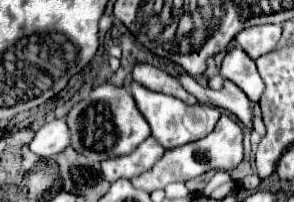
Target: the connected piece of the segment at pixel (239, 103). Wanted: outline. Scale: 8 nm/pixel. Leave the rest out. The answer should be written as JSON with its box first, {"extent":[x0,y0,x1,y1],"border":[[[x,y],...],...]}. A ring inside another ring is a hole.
{"extent":[178,74,252,128],"border":[[[182,74],[178,76],[180,84],[198,98],[198,102],[202,104],[210,104],[210,106],[218,106],[218,108],[226,108],[230,110],[232,114],[236,114],[246,126],[252,128],[252,110],[250,110],[250,100],[246,94],[240,92],[240,88],[226,80],[224,82],[224,88],[222,90],[212,90],[200,82],[196,82],[194,78],[190,78],[188,74]]]}

